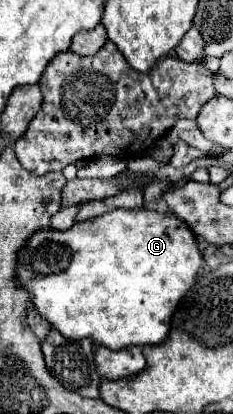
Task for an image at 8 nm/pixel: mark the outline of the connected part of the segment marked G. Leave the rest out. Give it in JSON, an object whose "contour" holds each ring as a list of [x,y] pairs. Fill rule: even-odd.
{"contour":[[[117,209],[111,213],[105,213],[103,217],[95,217],[91,221],[81,221],[71,225],[71,229],[65,231],[55,231],[55,229],[41,229],[35,231],[27,243],[19,249],[17,253],[17,283],[29,291],[33,307],[39,311],[39,315],[43,315],[43,319],[47,323],[51,323],[63,337],[67,339],[91,339],[95,345],[103,345],[107,349],[125,349],[129,345],[159,345],[161,341],[165,341],[169,327],[171,327],[171,315],[177,309],[179,301],[185,297],[185,293],[195,285],[195,277],[199,267],[203,265],[197,241],[193,231],[179,219],[175,217],[175,213],[159,213],[159,211],[147,211],[147,209],[137,209],[137,211],[125,211],[125,209]]]}

